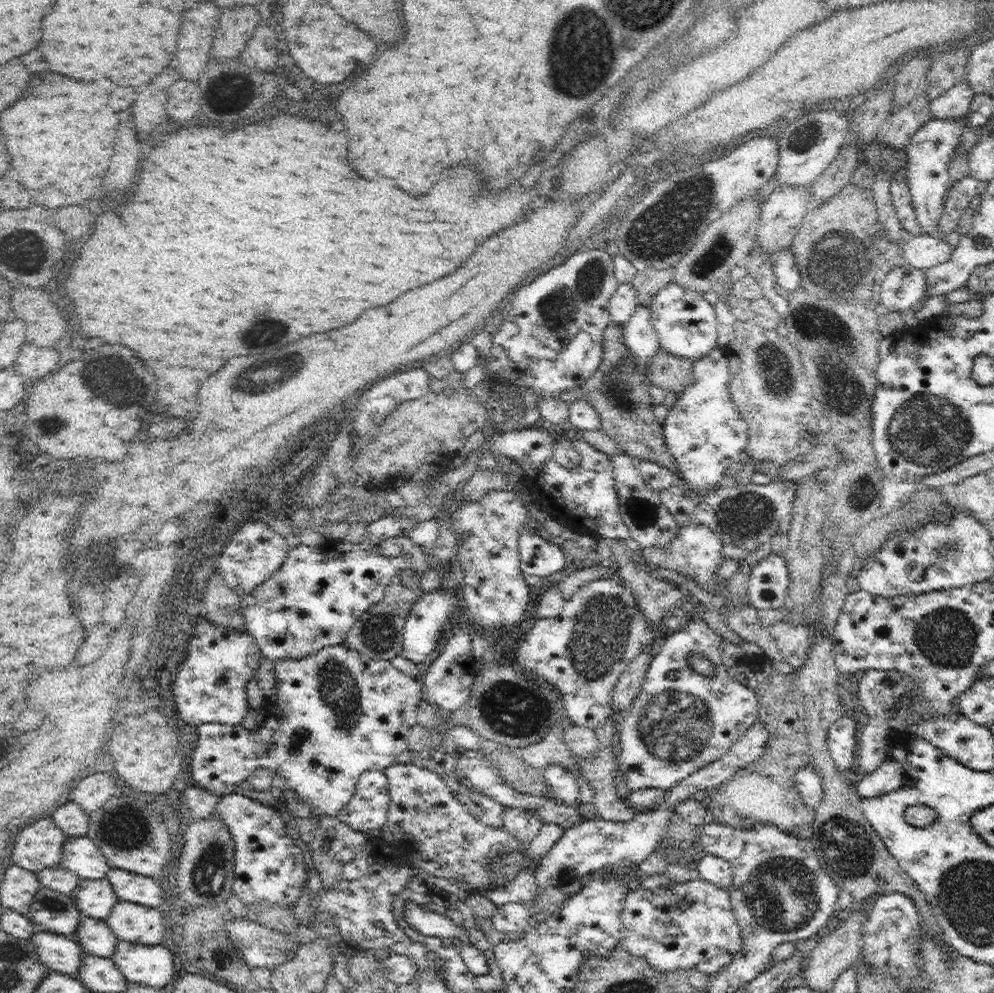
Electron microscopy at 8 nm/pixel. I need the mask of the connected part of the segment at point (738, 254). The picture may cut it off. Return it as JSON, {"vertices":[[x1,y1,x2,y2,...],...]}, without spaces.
{"vertices":[[754,194,752,198,740,200,728,212,710,222,710,226,704,229,693,247,672,268,672,280,684,288,692,288,702,294,711,289,720,290,721,283,728,278,730,271,743,264,756,246,761,206,759,195]]}

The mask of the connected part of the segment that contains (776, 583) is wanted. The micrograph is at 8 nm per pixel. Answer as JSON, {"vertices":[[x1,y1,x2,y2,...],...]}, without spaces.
{"vertices":[[770,554,751,568,748,604,757,610,782,608,789,586,789,570,783,557]]}

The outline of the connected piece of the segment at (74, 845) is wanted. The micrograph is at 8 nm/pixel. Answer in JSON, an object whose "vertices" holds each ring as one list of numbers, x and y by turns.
{"vertices":[[67,835,67,840,62,848,60,866,76,872,82,879,100,880,111,872,111,867,104,854,88,836]]}

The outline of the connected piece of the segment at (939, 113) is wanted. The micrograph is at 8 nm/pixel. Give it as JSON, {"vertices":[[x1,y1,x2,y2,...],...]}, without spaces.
{"vertices":[[960,80,946,92,942,92,938,98,931,100,931,118,958,120,967,117,974,97,975,92,969,87,967,80]]}

